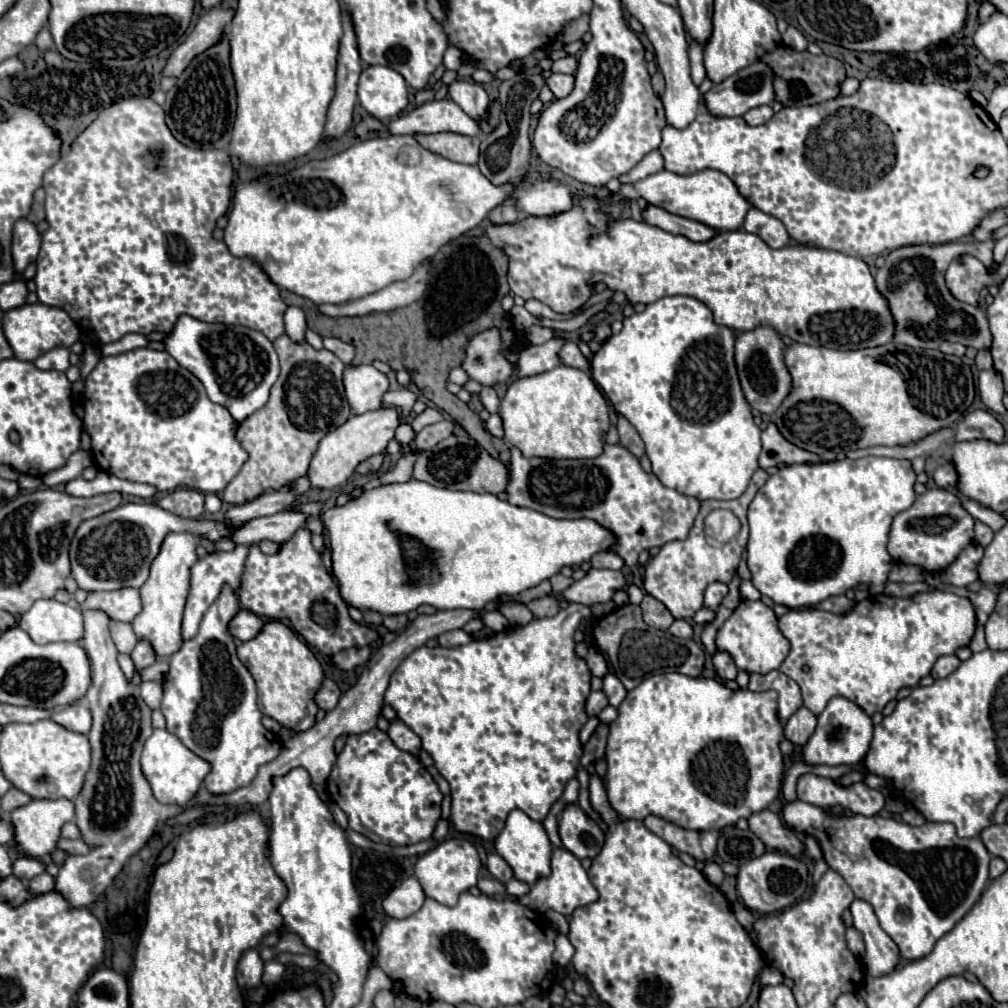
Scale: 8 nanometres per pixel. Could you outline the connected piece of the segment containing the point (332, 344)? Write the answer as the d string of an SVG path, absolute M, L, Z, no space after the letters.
M326 337L324 339L324 347L328 351L332 351L344 365L348 365L354 359L354 347L350 343L344 343L344 341L334 339L334 337Z

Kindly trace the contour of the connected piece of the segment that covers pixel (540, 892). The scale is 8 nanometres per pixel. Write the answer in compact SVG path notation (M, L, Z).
M554 849L554 851L552 851L552 875L540 879L540 881L530 889L530 893L526 893L524 897L520 897L520 901L522 901L526 907L532 907L534 911L540 911L540 913L544 913L544 911L548 911L548 909L554 909L554 911L562 913L564 917L570 917L576 907L596 903L596 901L598 901L598 891L596 891L594 885L590 883L588 873L586 873L586 869L582 867L582 863L580 863L570 851L566 851L566 849Z

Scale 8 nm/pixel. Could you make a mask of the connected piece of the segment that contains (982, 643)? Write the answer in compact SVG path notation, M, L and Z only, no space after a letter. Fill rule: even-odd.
M978 625L976 627L976 633L974 633L974 637L972 637L972 641L970 641L970 651L972 653L978 653L978 651L984 651L988 645L986 645L986 639L984 639L984 627L982 625Z

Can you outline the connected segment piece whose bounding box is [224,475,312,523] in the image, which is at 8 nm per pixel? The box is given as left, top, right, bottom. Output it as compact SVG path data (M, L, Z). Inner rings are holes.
M308 475L298 477L278 491L268 491L264 493L264 497L260 495L254 501L248 501L244 505L228 507L224 519L232 519L232 523L244 523L244 519L254 519L260 515L274 515L276 511L290 509L296 503L296 499L300 499L310 487L312 485L310 485Z

